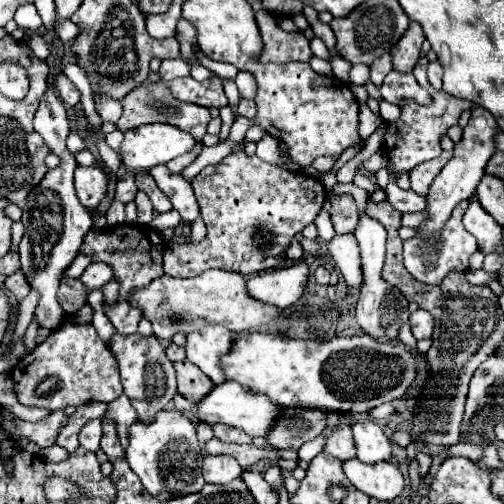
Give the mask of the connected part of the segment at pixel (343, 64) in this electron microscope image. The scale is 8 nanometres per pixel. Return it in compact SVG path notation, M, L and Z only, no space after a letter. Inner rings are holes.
M333 56L331 58L331 66L333 66L333 74L339 78L339 80L343 80L343 82L349 82L349 70L351 70L351 64L345 60L345 58L341 58L341 56Z

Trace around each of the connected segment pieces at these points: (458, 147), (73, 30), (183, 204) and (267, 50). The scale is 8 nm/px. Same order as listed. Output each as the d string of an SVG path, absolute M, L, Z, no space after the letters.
M475 106L469 118L467 128L463 130L463 138L455 144L453 148L453 158L443 166L443 170L437 174L437 178L433 180L433 184L429 186L427 192L427 218L421 222L421 226L417 228L417 236L421 238L421 256L427 268L435 268L437 264L437 254L441 252L441 232L445 228L445 222L451 216L451 210L461 202L467 200L469 196L473 196L479 180L485 174L485 164L489 162L489 158L495 154L495 136L497 136L499 128L497 122L493 118L493 114L481 106Z
M59 20L55 24L55 28L57 28L57 40L59 42L71 42L75 38L75 34L79 32L79 28L75 24L71 24L69 20Z
M165 166L151 168L149 174L155 178L161 192L171 200L173 208L181 214L183 224L193 224L201 216L193 188L187 180L181 178L181 174L171 174Z
M267 10L255 12L255 20L263 38L263 50L259 56L255 56L255 60L261 60L261 64L291 60L309 62L313 52L309 48L309 40L303 34L291 36L289 32L281 30L277 18Z

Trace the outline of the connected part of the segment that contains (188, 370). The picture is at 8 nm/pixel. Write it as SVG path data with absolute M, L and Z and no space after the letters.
M183 360L175 362L173 366L177 370L177 392L185 398L197 402L203 396L207 396L207 392L213 388L213 382L195 364Z

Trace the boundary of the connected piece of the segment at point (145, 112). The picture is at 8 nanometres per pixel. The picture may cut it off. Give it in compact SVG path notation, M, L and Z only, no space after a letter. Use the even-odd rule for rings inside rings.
M147 82L123 98L123 116L117 122L117 130L127 132L129 128L139 128L143 124L165 122L165 124L171 124L171 126L177 126L177 128L189 132L197 142L201 142L205 136L205 128L207 128L209 120L211 120L211 114L207 108L201 108L197 104L185 104L185 102L171 98L171 92L163 82L159 82L159 84Z

